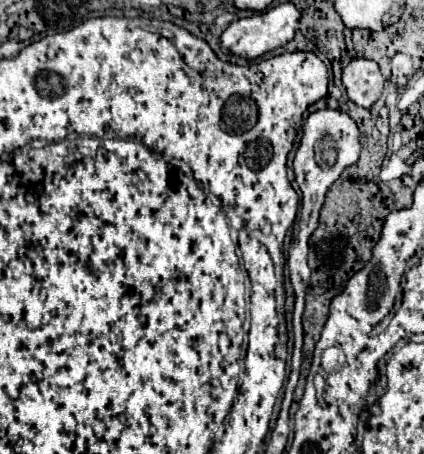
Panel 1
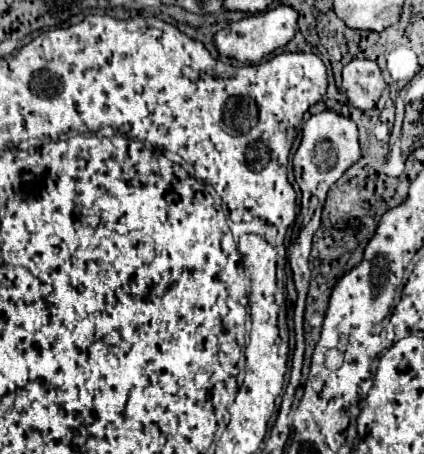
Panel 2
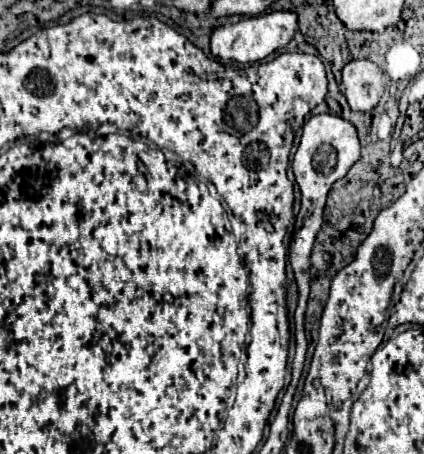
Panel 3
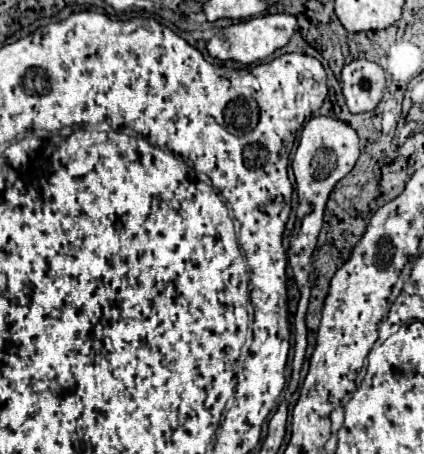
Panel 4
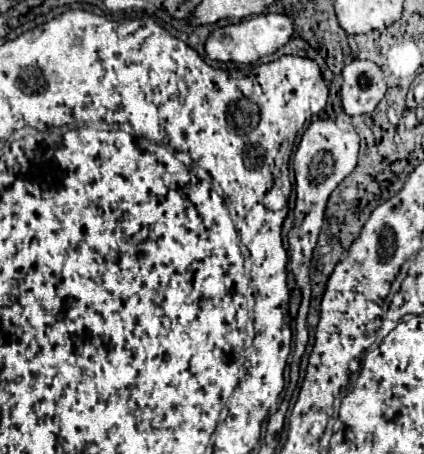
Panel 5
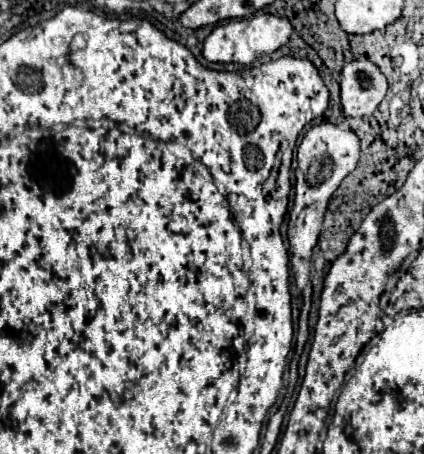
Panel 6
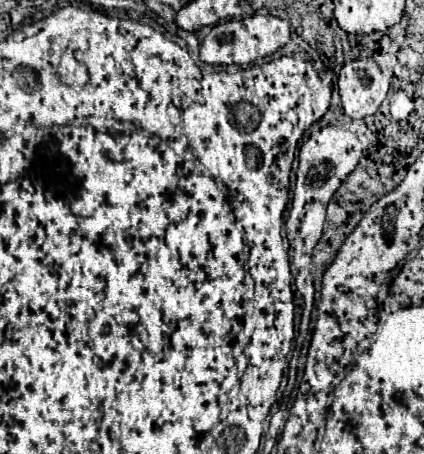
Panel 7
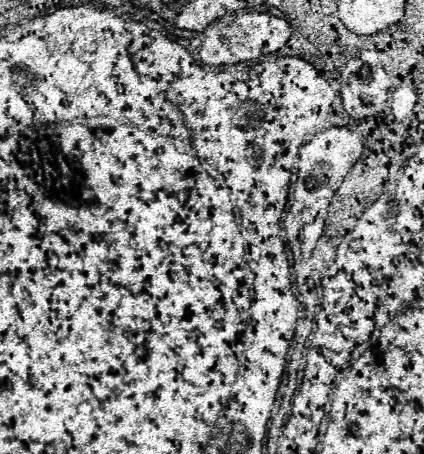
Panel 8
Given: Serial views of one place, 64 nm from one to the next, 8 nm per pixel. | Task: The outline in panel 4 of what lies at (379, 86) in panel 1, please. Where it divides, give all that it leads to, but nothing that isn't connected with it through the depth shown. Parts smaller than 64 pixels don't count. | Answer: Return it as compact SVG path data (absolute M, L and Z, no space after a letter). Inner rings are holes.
M352 60L342 68L342 94L352 114L370 112L382 100L386 88L384 70L370 60Z

